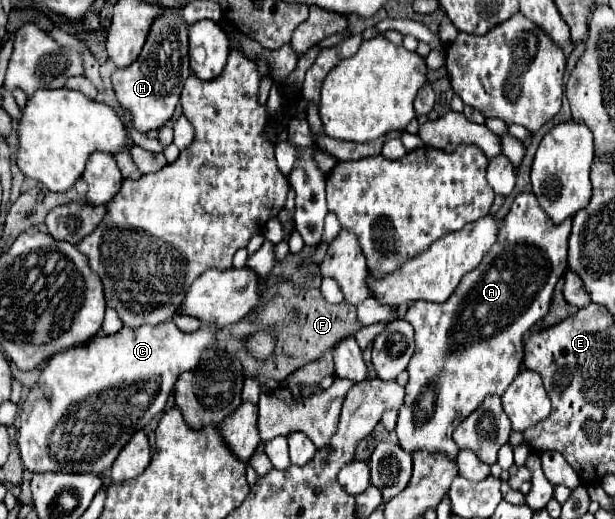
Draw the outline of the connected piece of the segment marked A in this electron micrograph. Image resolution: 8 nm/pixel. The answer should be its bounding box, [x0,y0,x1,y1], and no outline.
[395,193,571,459]

